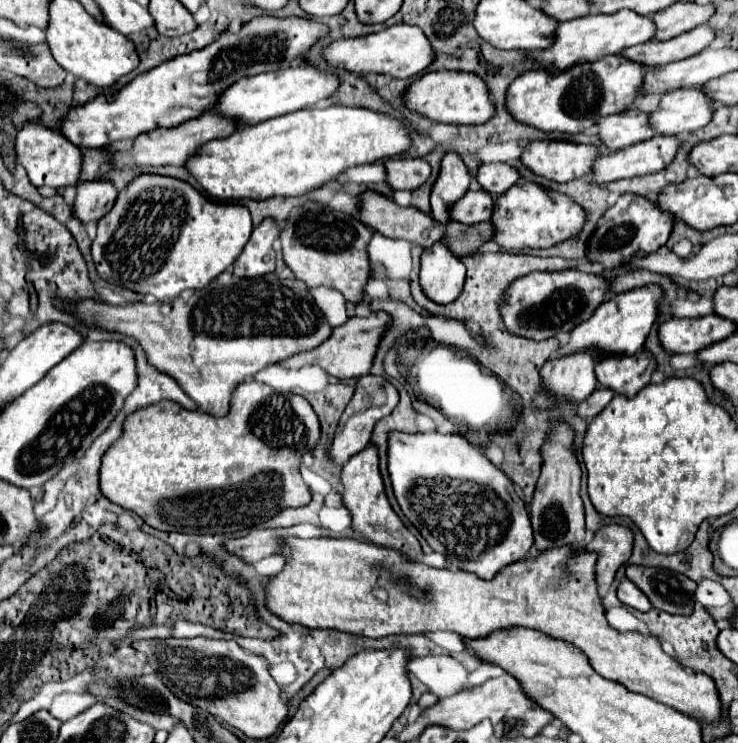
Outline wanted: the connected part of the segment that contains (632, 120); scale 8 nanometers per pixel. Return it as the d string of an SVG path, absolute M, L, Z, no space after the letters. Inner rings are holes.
M626 109L624 113L600 119L598 135L606 147L622 149L632 143L650 139L654 135L654 127L650 125L650 113L640 109Z

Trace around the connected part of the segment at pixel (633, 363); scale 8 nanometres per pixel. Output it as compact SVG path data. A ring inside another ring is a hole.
M646 349L636 355L604 355L596 365L598 383L624 395L636 395L650 383L654 371L656 359Z

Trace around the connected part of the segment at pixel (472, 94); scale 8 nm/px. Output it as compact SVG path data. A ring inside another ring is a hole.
M430 71L408 89L408 107L426 117L454 125L482 125L496 115L496 105L482 77L466 71Z

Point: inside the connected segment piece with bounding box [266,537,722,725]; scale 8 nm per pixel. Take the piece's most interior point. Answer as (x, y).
(352, 586)

